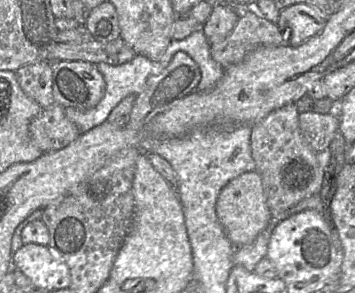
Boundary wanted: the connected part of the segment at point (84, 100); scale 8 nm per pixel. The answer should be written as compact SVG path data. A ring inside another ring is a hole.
M62 60L52 63L53 96L56 104L87 110L95 107L105 93L105 81L96 64Z

